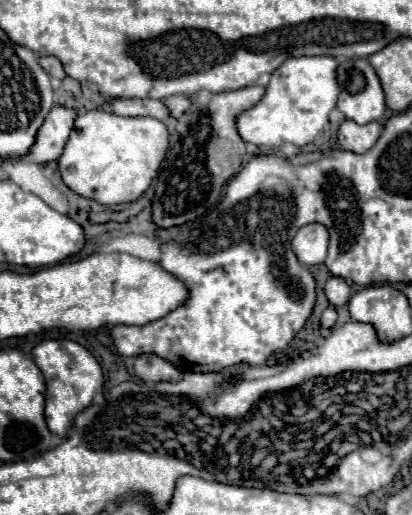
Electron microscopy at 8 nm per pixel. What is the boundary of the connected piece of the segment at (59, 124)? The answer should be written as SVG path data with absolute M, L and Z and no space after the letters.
M54 106L50 110L50 114L46 116L42 128L38 130L38 136L36 136L36 142L34 146L30 148L30 152L24 156L24 158L18 158L18 160L24 160L24 162L38 162L38 164L44 164L44 162L52 162L52 160L58 160L62 156L62 150L68 142L68 136L72 132L72 126L74 126L74 120L78 118L78 112L74 108L64 108L64 106Z

